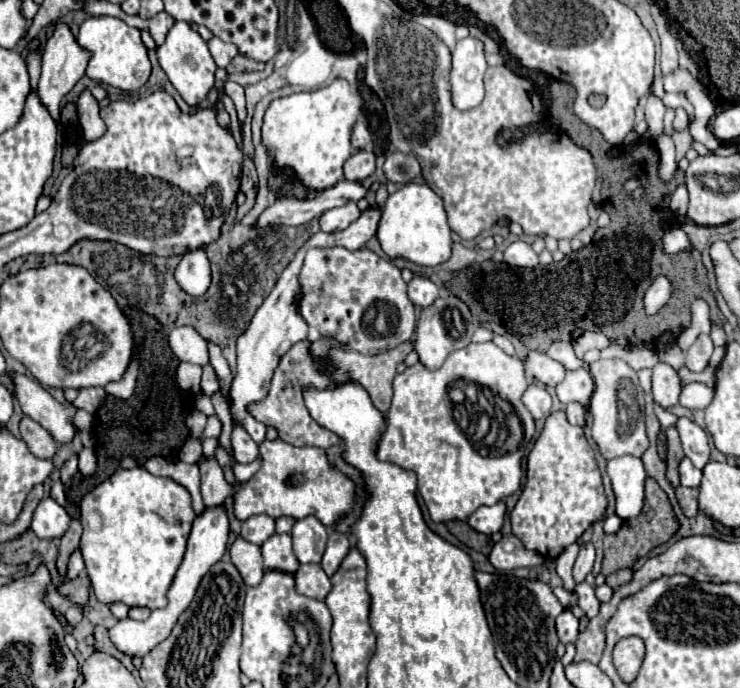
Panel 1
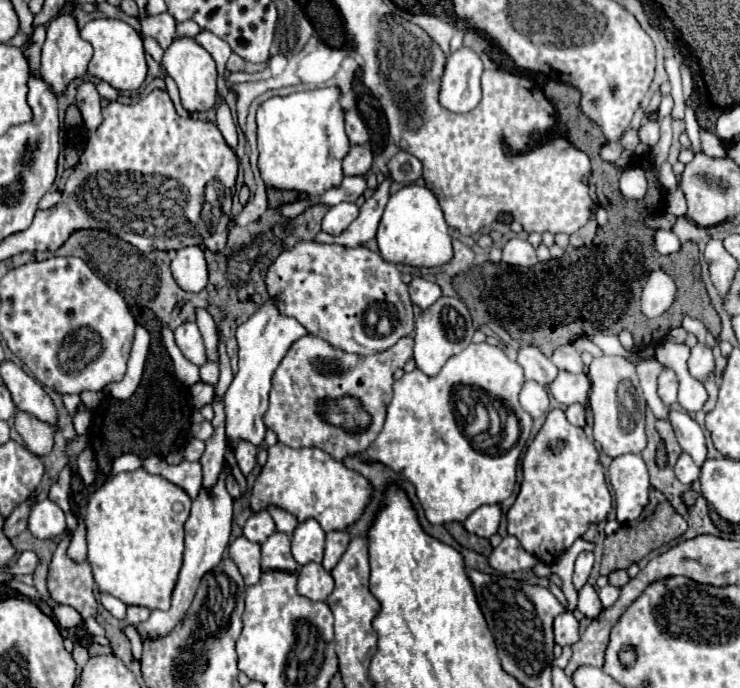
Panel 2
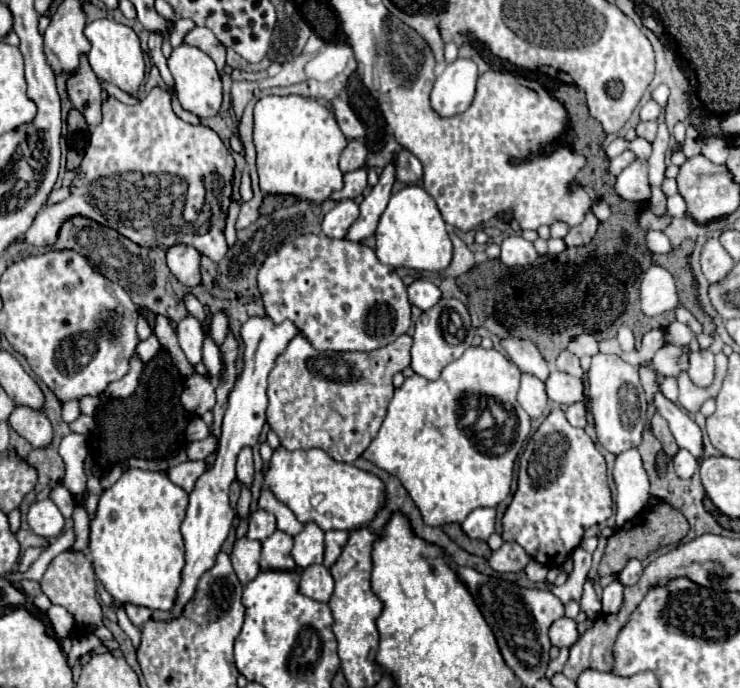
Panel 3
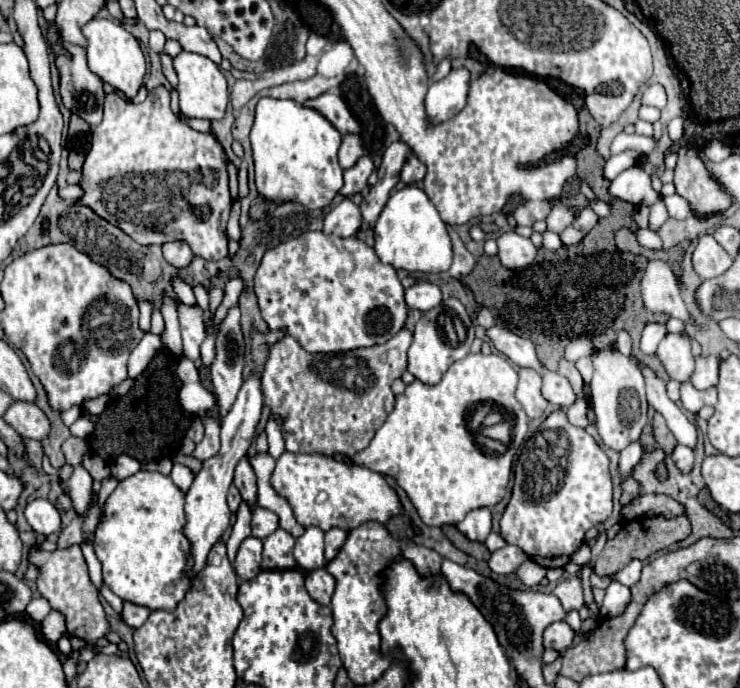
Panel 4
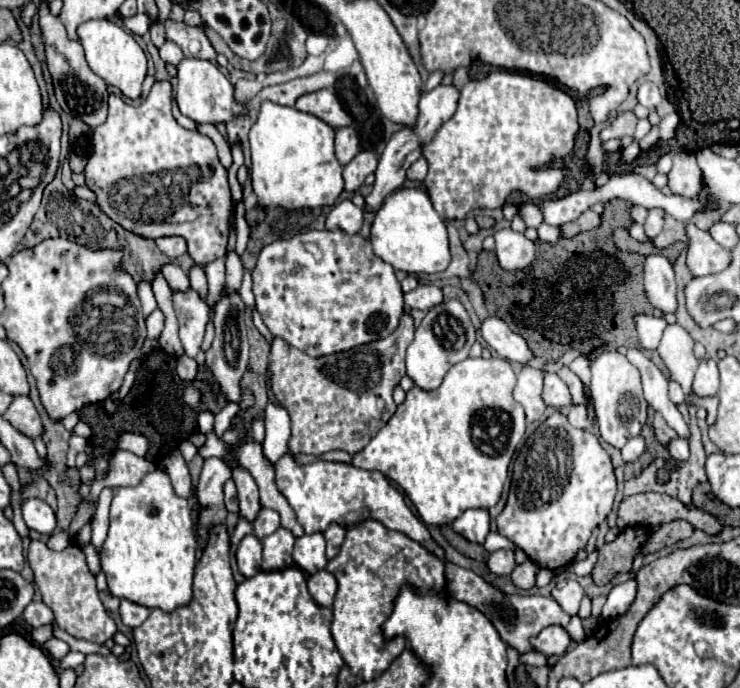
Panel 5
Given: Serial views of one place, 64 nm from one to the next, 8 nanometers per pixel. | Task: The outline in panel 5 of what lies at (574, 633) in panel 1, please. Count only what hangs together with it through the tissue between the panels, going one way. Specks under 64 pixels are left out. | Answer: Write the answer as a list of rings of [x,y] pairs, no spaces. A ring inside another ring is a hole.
[[[548,626],[538,636],[532,638],[532,646],[536,652],[540,652],[548,658],[562,656],[566,652],[566,648],[570,646],[568,632],[562,626]]]

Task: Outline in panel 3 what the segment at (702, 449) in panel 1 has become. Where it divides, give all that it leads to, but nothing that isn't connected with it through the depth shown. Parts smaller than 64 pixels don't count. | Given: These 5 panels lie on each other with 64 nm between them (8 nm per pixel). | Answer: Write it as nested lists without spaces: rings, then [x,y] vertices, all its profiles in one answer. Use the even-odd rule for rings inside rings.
[[[660,390],[654,394],[652,404],[668,420],[678,446],[690,450],[694,454],[694,458],[698,458],[702,454],[702,432],[700,432],[698,424],[688,416],[688,412],[684,412],[674,402],[664,398],[664,394],[660,394]]]

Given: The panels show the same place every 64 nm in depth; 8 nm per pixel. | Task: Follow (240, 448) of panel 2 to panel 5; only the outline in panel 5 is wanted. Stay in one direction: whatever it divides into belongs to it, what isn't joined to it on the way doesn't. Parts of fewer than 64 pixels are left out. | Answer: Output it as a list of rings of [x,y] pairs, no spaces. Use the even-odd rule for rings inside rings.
[[[236,468],[232,472],[232,478],[234,478],[236,488],[238,488],[240,516],[252,524],[256,520],[256,514],[262,510],[260,500],[258,500],[258,486],[256,486],[254,478],[250,476],[250,472],[244,468]]]

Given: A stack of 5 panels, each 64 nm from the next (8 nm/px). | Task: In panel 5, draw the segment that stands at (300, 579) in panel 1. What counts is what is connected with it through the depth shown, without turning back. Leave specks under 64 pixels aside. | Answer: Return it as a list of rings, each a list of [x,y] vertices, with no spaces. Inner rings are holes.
[[[318,570],[314,576],[308,578],[308,592],[318,606],[330,608],[334,604],[336,590],[338,590],[338,582],[328,570]]]

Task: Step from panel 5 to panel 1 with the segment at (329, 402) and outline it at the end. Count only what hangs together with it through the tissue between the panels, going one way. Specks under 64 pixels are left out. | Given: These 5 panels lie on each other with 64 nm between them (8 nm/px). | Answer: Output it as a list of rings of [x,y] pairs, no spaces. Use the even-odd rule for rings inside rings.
[[[302,340],[298,344],[294,344],[280,360],[274,378],[272,378],[272,386],[270,392],[266,396],[264,402],[252,404],[250,412],[256,420],[264,422],[266,426],[274,426],[278,430],[278,438],[290,446],[318,446],[318,448],[332,448],[336,444],[342,444],[338,434],[332,434],[330,430],[322,428],[320,424],[316,424],[312,420],[312,416],[308,414],[306,402],[304,402],[304,390],[308,388],[316,388],[316,390],[334,390],[336,386],[344,386],[344,382],[356,382],[358,386],[362,386],[368,396],[372,398],[372,404],[386,414],[390,408],[390,400],[392,400],[392,380],[396,376],[396,366],[400,362],[404,362],[404,358],[414,350],[412,342],[404,342],[392,350],[374,354],[374,356],[364,356],[358,352],[350,352],[344,348],[332,350],[332,354],[328,354],[328,358],[312,358],[312,354],[308,354],[308,346],[312,342],[310,340]]]

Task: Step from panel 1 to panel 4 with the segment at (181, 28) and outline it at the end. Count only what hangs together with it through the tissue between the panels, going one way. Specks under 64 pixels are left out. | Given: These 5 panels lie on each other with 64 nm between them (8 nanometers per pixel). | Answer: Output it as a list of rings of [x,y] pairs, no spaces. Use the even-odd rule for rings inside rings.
[[[180,52],[174,58],[174,68],[178,74],[178,96],[180,96],[180,110],[182,114],[186,114],[188,118],[202,118],[202,120],[220,120],[226,116],[226,106],[228,106],[228,82],[224,78],[224,74],[220,72],[218,64],[214,64],[212,60],[198,56],[198,54],[190,54],[190,52]]]

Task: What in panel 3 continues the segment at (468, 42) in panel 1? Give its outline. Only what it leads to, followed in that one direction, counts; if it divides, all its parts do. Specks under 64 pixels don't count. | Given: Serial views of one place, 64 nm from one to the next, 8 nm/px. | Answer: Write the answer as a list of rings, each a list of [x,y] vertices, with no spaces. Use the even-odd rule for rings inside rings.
[[[454,60],[446,66],[446,70],[436,78],[430,102],[432,108],[448,118],[464,112],[474,98],[478,68],[472,60]]]

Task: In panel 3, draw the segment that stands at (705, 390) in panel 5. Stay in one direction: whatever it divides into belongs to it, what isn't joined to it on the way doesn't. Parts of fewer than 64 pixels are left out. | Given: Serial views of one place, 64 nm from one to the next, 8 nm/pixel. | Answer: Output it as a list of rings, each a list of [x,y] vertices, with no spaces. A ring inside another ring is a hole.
[[[708,350],[692,352],[688,376],[696,386],[702,386],[702,388],[710,386],[714,380],[714,354]]]

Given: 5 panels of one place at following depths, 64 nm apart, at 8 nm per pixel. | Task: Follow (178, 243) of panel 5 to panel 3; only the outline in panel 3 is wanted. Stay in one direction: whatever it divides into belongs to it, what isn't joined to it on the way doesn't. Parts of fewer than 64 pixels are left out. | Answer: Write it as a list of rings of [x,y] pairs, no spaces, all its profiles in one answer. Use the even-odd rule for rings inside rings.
[[[176,244],[166,250],[166,262],[172,274],[186,284],[186,286],[196,286],[200,282],[200,252],[194,246],[188,244]]]

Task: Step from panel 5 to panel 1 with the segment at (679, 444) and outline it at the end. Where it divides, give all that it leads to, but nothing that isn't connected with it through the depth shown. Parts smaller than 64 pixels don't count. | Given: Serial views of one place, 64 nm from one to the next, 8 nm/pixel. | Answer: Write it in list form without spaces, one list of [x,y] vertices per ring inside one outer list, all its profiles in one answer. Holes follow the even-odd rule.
[[[682,458],[680,466],[678,466],[678,474],[680,474],[680,484],[682,486],[700,486],[702,470],[694,468],[692,462],[688,462],[688,458]]]

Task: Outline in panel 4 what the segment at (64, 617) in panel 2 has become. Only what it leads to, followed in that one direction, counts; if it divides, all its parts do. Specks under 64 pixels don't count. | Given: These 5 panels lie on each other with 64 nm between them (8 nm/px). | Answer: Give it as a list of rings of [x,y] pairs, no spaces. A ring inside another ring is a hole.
[[[52,610],[52,612],[46,616],[46,620],[40,624],[40,636],[42,636],[46,642],[54,644],[54,642],[56,642],[58,638],[62,638],[64,634],[66,634],[64,616],[62,616],[60,612]]]

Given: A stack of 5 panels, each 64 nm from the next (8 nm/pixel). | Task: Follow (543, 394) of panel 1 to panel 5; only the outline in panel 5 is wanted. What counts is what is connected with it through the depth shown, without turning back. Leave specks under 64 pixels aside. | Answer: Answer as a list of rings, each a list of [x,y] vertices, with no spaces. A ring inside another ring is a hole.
[[[524,366],[524,370],[518,374],[518,382],[514,388],[514,400],[524,408],[528,422],[536,422],[546,410],[546,404],[540,398],[542,378],[544,374],[530,366]]]

